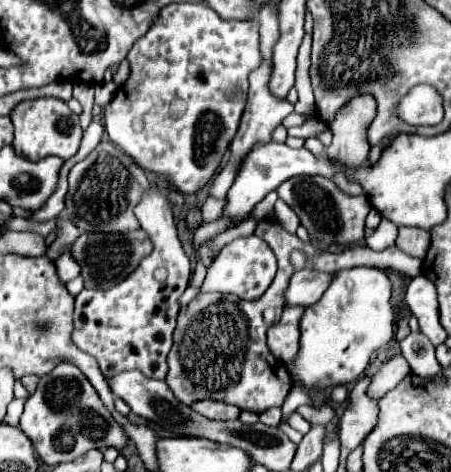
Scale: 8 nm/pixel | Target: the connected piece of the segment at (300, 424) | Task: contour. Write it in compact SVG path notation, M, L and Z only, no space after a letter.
M294 412L289 416L287 422L292 428L305 435L310 430L310 423L306 421L299 413Z

